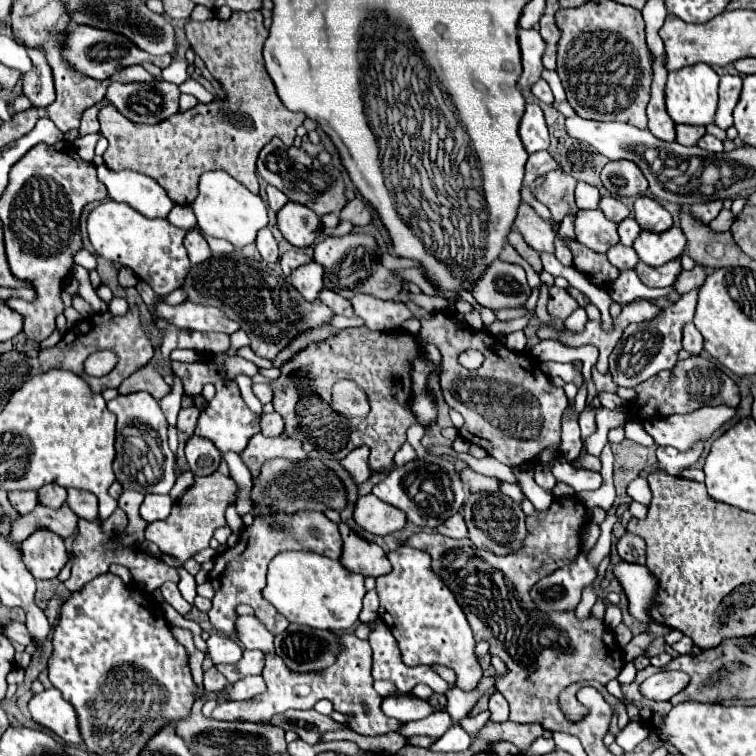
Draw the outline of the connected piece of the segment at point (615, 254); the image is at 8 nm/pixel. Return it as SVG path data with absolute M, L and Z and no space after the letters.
M621 243L613 245L609 251L607 251L607 257L609 257L609 263L621 271L625 269L635 269L637 263L639 263L639 257L635 253L633 247L625 247Z

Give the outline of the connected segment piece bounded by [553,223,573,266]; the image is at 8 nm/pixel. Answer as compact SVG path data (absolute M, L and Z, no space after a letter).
M555 223L553 228L555 233L557 233L555 238L555 256L557 259L565 266L572 266L573 256L569 248L564 244L564 242L559 237L559 224Z

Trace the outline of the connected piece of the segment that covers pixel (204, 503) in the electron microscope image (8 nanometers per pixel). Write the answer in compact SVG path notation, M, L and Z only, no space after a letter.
M217 471L207 477L195 477L195 483L183 493L181 499L175 501L171 515L165 521L155 521L147 525L145 539L159 545L163 553L175 555L179 561L185 563L191 555L209 547L215 529L227 525L225 509L231 503L237 503L237 491L237 483Z

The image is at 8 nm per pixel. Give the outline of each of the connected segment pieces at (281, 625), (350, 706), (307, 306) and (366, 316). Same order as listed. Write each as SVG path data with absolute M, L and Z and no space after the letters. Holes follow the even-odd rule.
M307 511L307 513L295 513L295 515L285 515L285 513L267 513L255 517L253 527L247 527L239 543L225 553L217 555L215 567L209 573L209 581L215 587L215 599L213 607L209 611L209 619L213 627L229 637L237 637L235 631L235 607L239 603L247 603L255 609L255 617L261 619L267 629L273 635L279 635L287 629L289 621L275 609L271 603L263 597L263 587L265 587L265 573L269 561L279 553L279 551L315 551L321 553L329 559L339 559L343 549L343 539L339 535L339 529L335 523L331 523L323 513ZM315 533L315 535L313 535Z
M351 633L339 635L339 657L335 665L319 671L319 673L293 673L289 671L275 653L265 653L265 669L263 669L263 679L267 683L267 691L261 693L259 697L247 699L247 701L231 701L231 703L219 703L211 717L219 721L235 721L239 717L247 721L259 721L259 719L269 719L277 713L285 713L287 709L311 709L319 699L329 699L335 707L335 711L349 715L345 725L359 733L359 735L381 735L389 731L397 731L403 721L391 719L381 711L381 701L383 697L373 689L373 677L371 677L371 647L369 641L361 641ZM365 707L369 711L365 713Z
M241 251L211 257L191 267L183 289L189 301L219 307L229 319L237 321L241 329L249 333L251 349L265 359L275 359L295 337L309 329L329 325L335 315L321 301L307 301L287 277L261 265L257 259L243 257Z
M355 295L351 299L355 315L365 321L365 327L373 331L389 331L399 329L403 321L413 319L413 313L405 303L399 301L383 301L371 295Z

